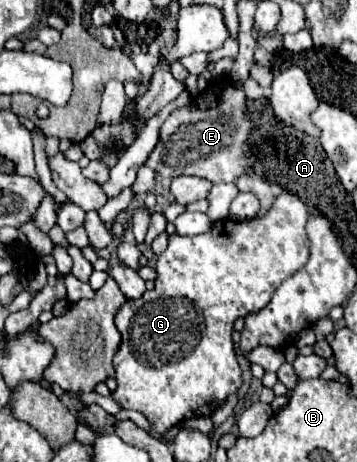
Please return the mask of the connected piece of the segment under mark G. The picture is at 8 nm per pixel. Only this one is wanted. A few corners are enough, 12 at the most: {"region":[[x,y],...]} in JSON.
{"region":[[301,198],[173,234],[115,316],[111,398],[159,434],[243,378],[233,324],[307,264]]}

